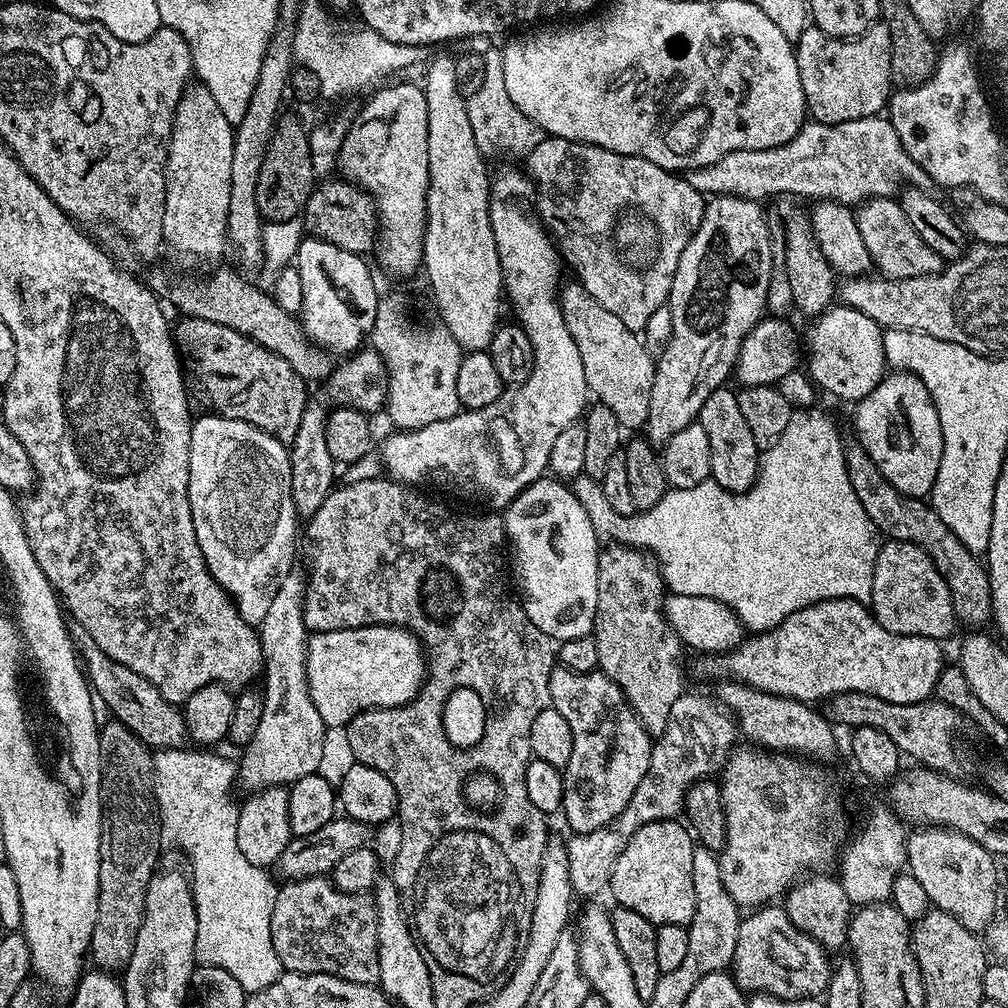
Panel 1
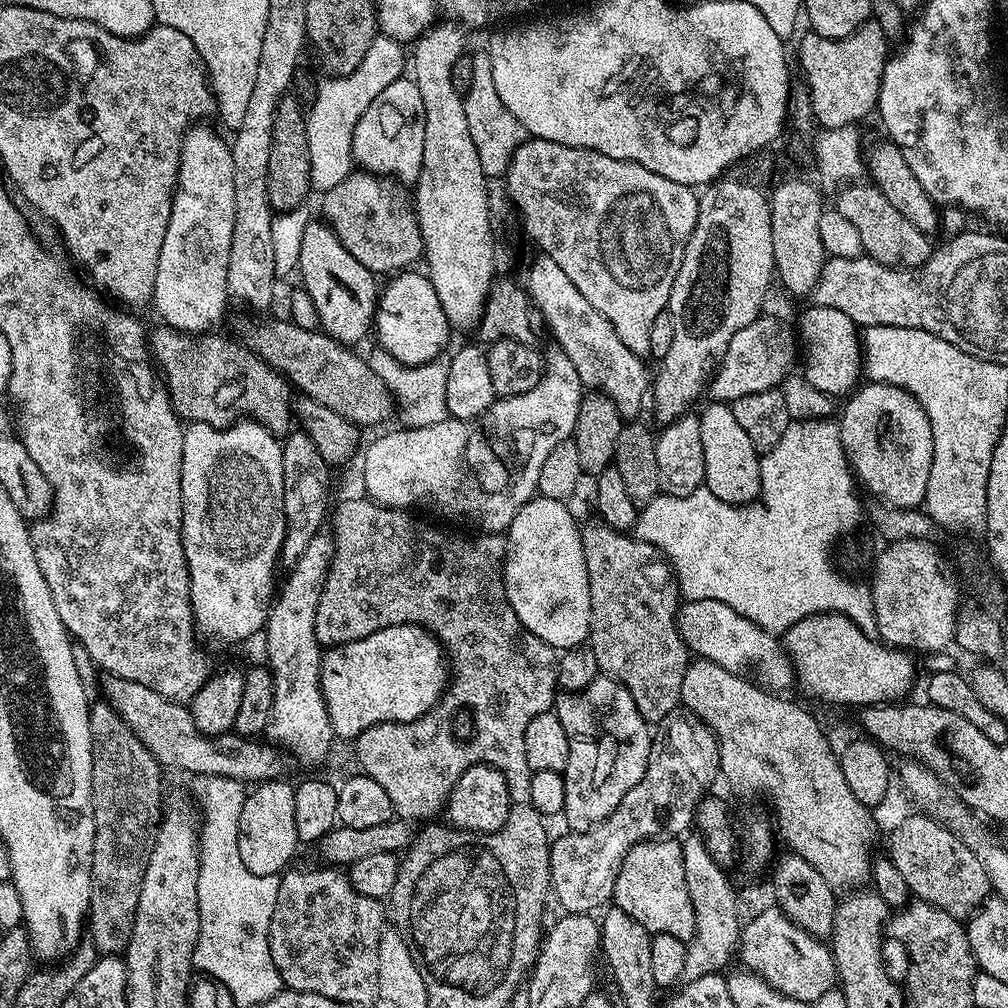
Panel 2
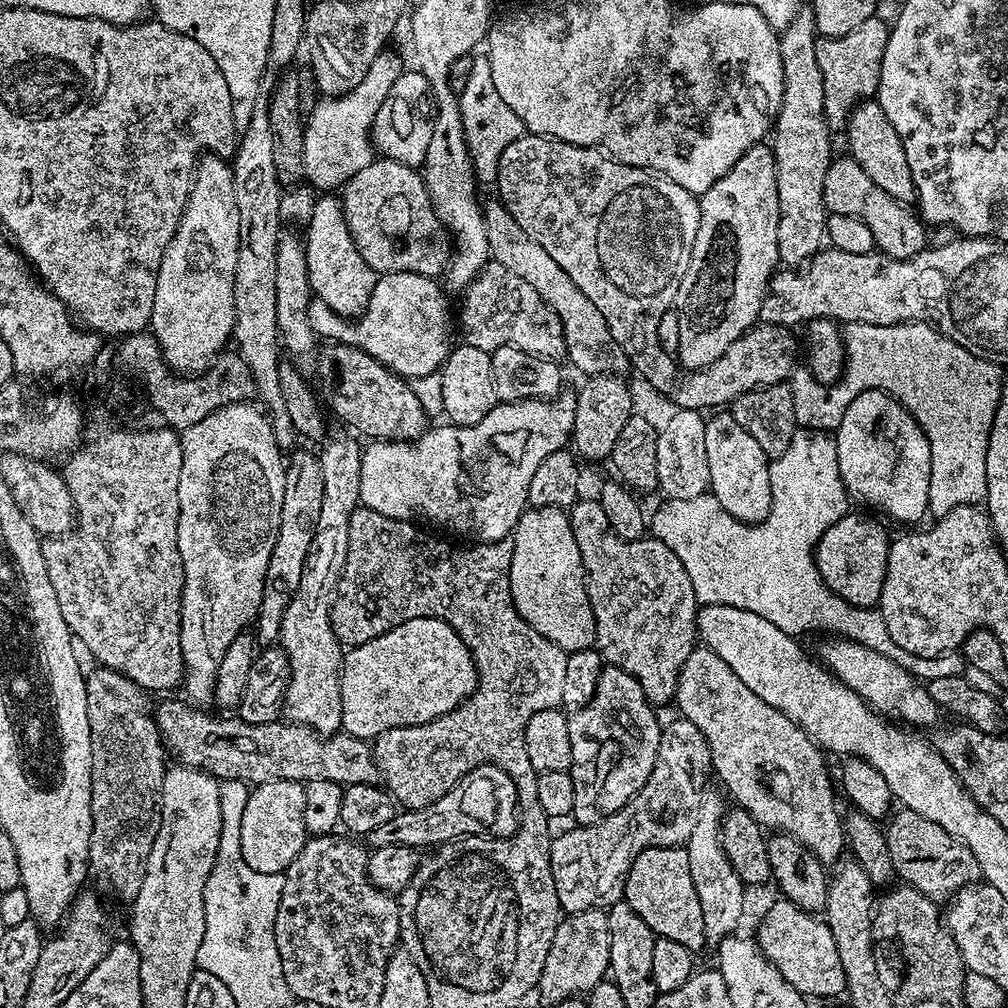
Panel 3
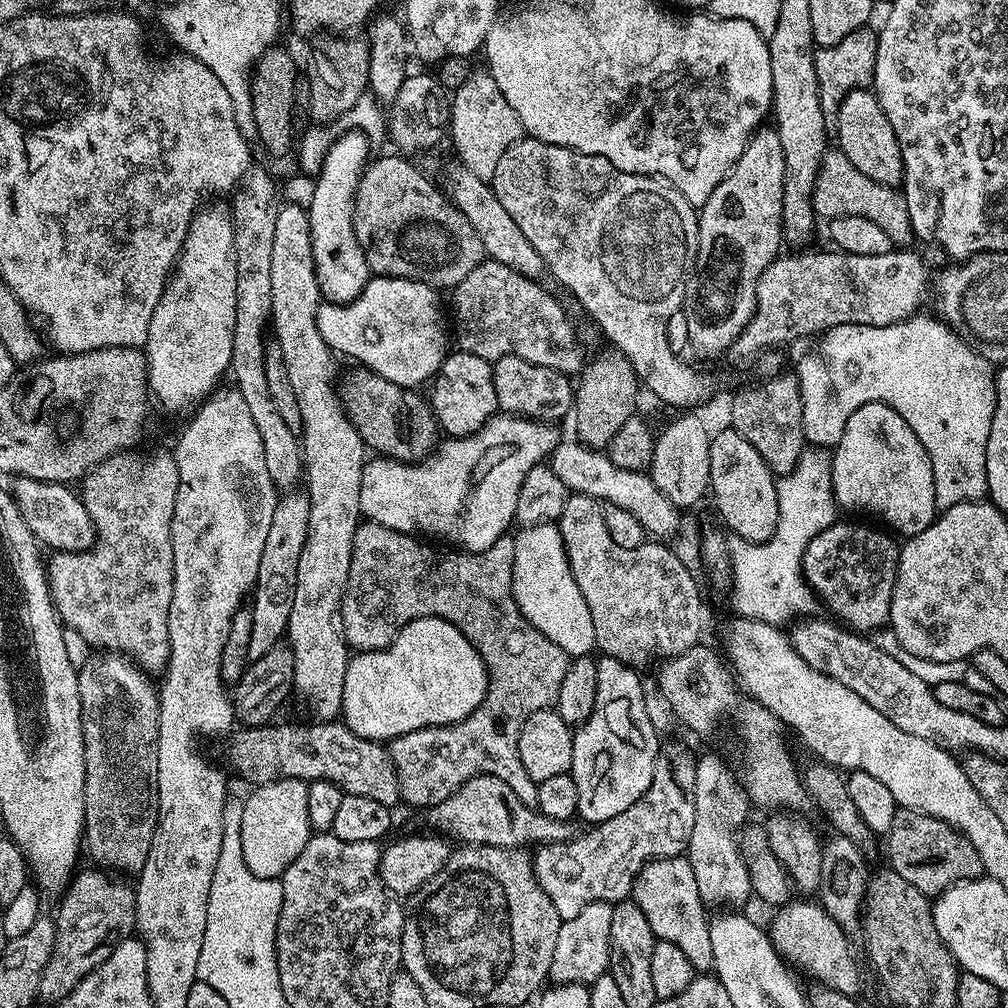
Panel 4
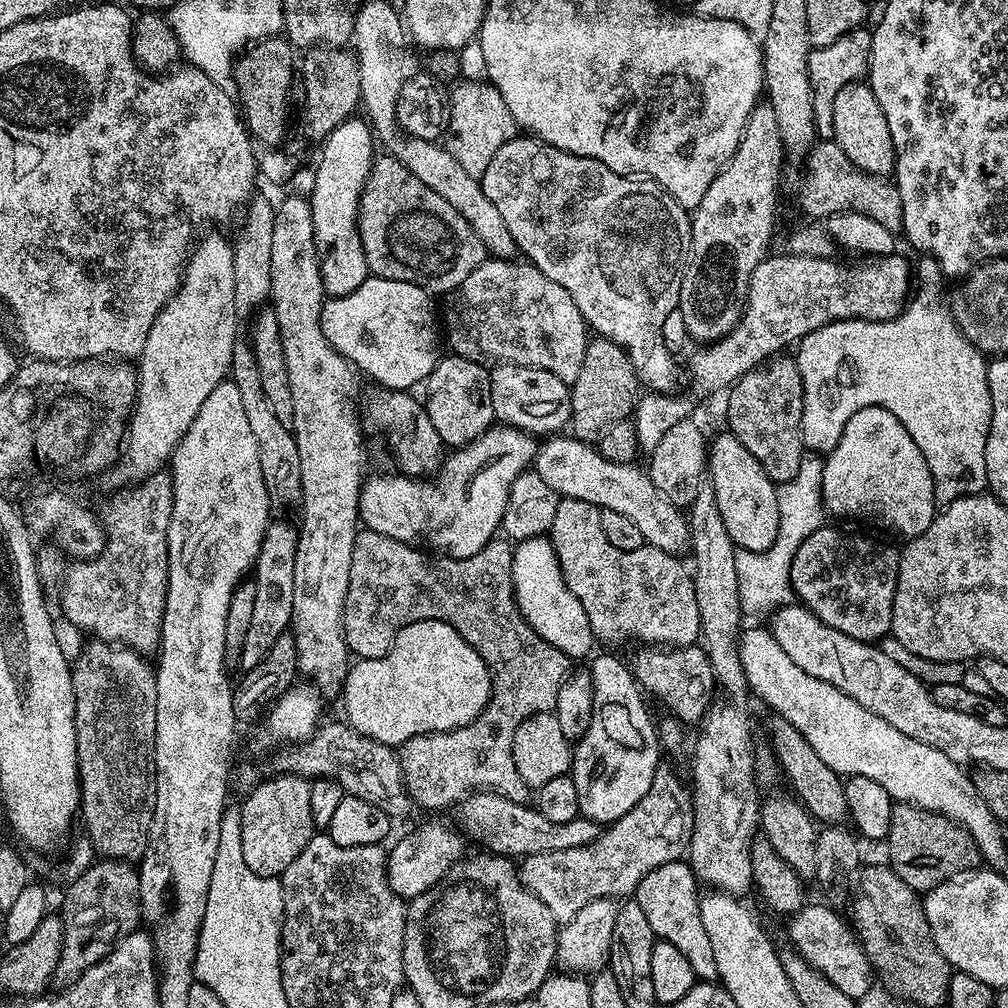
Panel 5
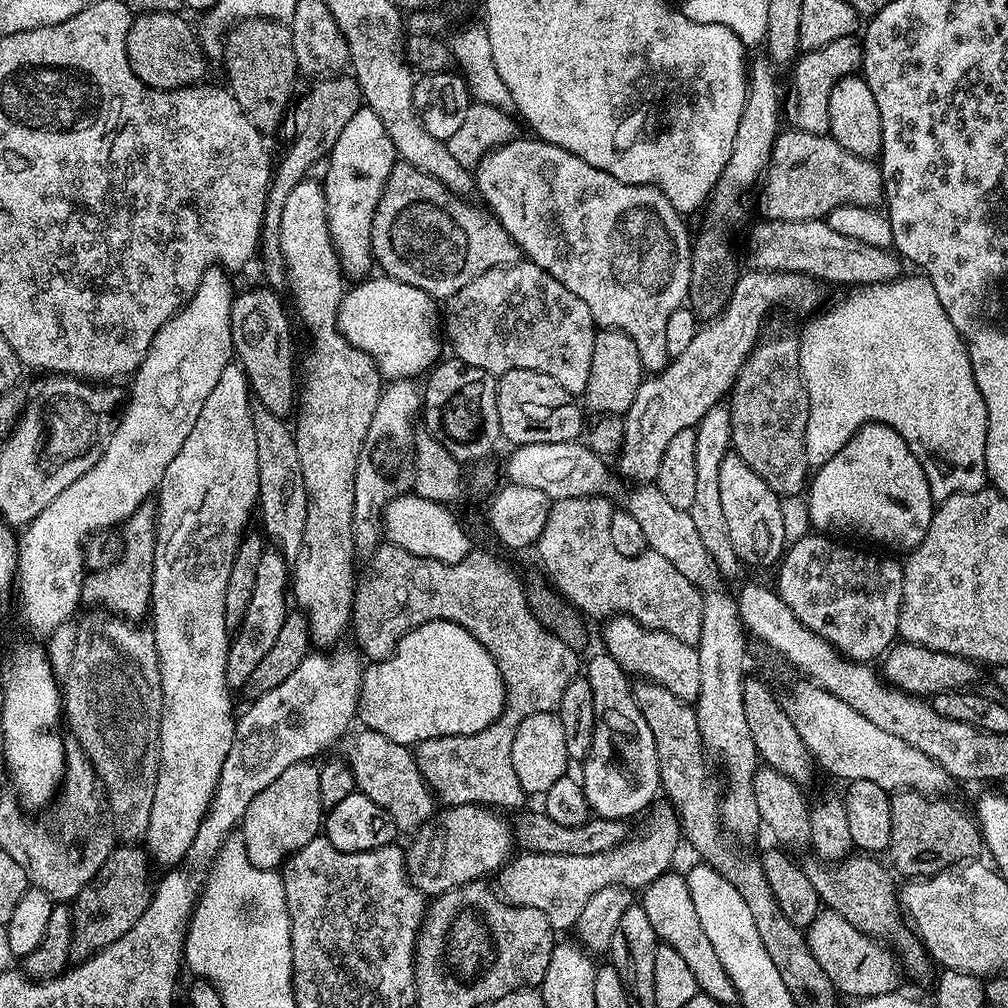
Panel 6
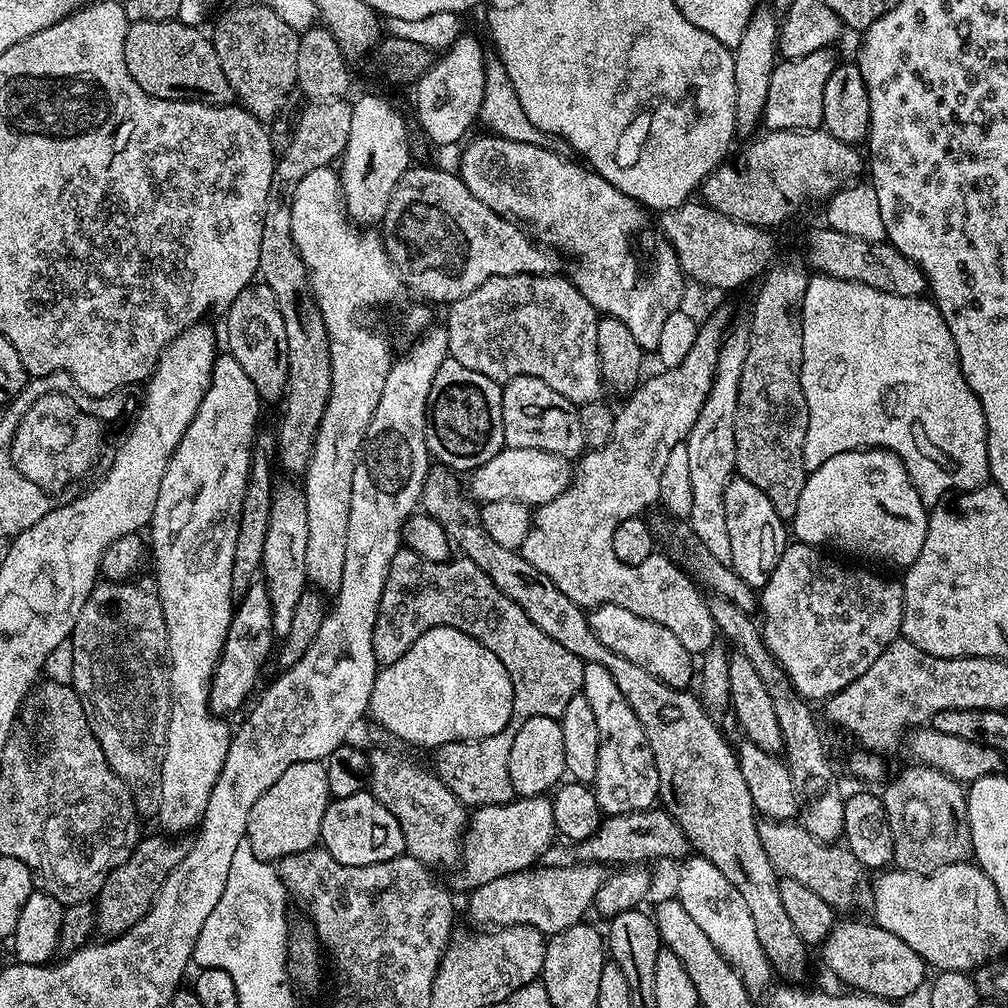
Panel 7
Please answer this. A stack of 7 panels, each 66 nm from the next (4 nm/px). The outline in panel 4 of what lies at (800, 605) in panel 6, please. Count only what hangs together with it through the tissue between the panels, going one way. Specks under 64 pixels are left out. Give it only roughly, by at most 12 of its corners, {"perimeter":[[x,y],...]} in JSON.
{"perimeter":[[837,522],[804,555],[817,597],[860,634],[888,624],[898,544]]}

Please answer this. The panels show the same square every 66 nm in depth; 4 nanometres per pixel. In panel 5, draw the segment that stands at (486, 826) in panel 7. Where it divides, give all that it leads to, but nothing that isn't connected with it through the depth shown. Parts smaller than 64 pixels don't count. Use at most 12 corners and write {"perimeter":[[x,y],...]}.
{"perimeter":[[428,820],[390,848],[388,881],[415,901],[465,859],[465,837]]}

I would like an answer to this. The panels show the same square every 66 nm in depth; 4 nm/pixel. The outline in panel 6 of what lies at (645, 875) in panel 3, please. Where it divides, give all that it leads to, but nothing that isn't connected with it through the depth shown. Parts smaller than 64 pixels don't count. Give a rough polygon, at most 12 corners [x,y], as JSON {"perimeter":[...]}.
{"perimeter":[[683,875],[643,889],[657,941],[674,946],[700,992],[737,1003]]}

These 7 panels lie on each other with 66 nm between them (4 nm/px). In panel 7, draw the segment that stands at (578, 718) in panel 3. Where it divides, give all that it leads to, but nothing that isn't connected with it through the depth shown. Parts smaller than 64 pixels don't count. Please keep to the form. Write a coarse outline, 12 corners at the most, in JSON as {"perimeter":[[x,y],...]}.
{"perimeter":[[585,664],[598,718],[594,791],[601,813],[660,795],[642,722],[606,666]]}

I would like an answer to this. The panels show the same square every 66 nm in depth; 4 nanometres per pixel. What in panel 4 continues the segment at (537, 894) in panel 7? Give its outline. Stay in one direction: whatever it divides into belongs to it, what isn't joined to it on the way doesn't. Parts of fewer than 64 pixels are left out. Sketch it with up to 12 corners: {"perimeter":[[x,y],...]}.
{"perimeter":[[665,739],[634,806],[535,853],[561,921],[629,899],[694,831],[698,753]]}

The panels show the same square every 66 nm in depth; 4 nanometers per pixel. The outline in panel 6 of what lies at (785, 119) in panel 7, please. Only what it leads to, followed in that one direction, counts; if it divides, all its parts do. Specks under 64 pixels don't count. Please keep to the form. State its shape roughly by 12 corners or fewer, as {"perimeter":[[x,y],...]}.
{"perimeter":[[855,35],[791,65],[797,129],[829,135],[834,84],[863,65]]}

